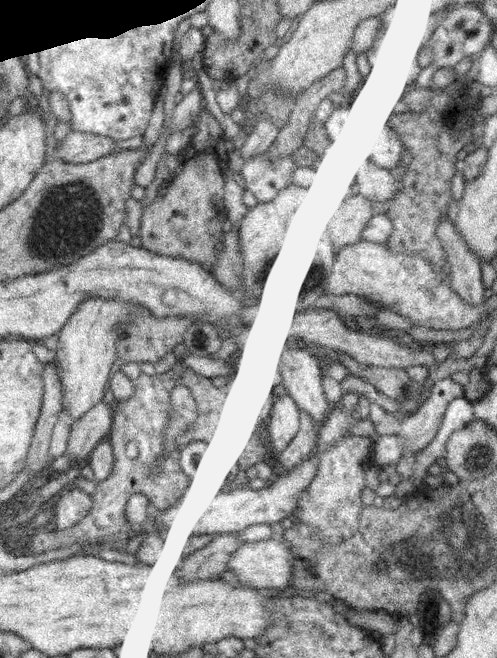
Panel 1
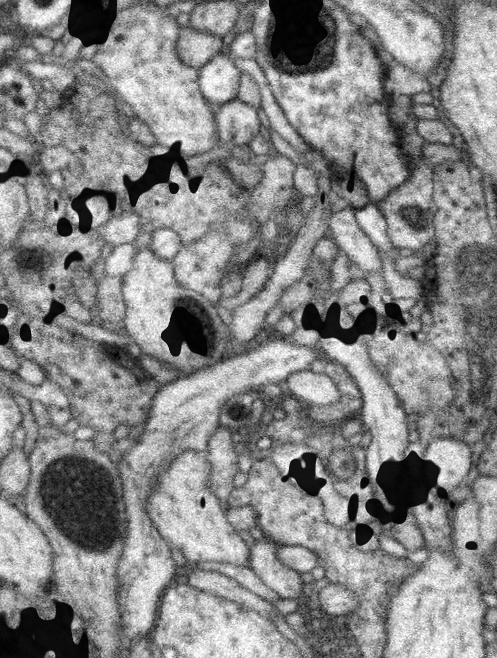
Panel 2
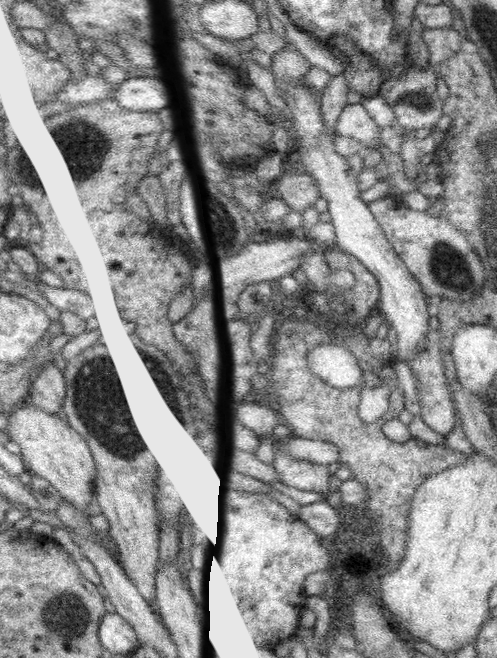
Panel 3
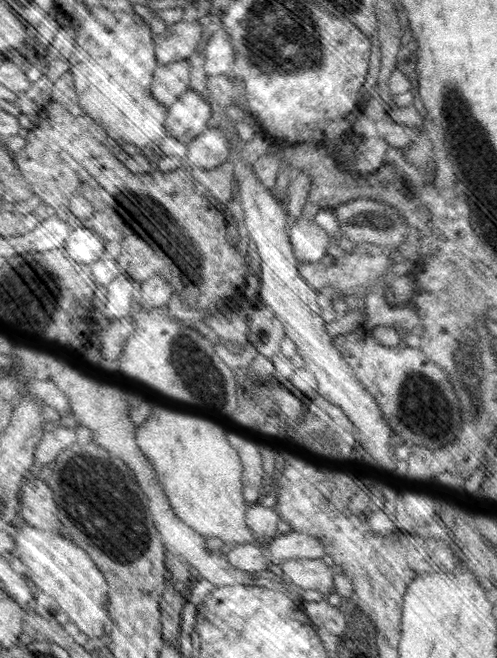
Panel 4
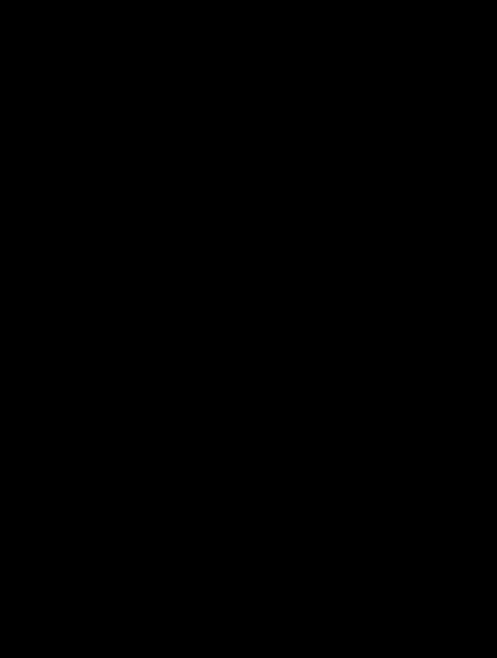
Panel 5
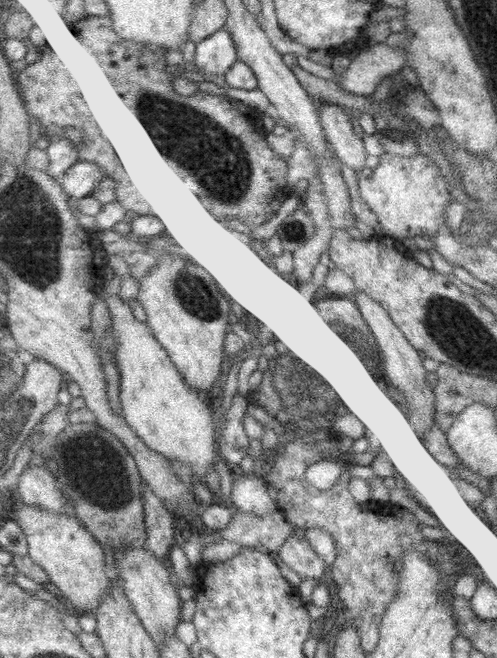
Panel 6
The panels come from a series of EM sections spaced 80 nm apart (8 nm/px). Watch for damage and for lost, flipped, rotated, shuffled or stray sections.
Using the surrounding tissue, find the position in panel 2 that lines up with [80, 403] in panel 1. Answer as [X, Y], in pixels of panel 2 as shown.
[243, 562]

